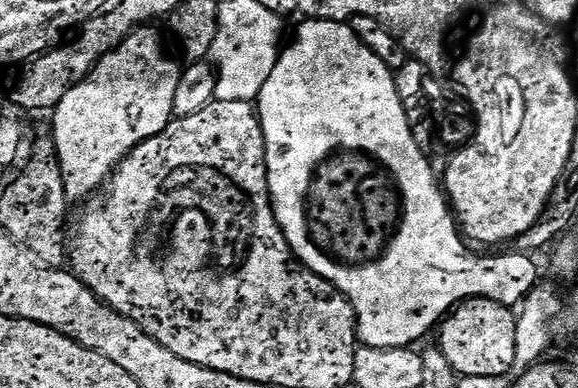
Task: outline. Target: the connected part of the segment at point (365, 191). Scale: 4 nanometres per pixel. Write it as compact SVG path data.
M307 19L295 33L291 46L284 48L279 61L273 67L273 75L261 87L257 98L257 108L267 147L267 178L271 192L271 206L277 223L289 243L289 247L306 269L312 269L321 279L333 283L351 300L355 308L355 319L359 330L359 341L378 349L405 349L414 346L427 332L434 330L443 318L459 304L471 297L493 299L502 305L518 306L526 299L540 280L536 258L526 253L510 251L500 257L482 257L479 253L467 253L464 238L453 216L453 210L441 188L440 178L435 177L435 169L427 162L428 154L419 146L411 130L405 107L401 107L401 95L397 95L395 73L388 65L381 63L365 43L352 31L350 24L341 21L316 21Z

